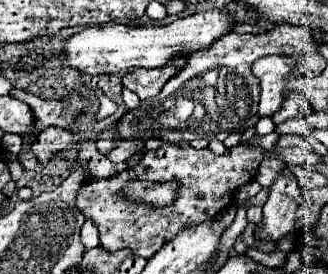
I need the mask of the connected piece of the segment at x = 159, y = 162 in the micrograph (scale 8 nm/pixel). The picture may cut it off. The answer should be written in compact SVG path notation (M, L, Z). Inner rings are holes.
M176 142L176 144L164 144L158 150L148 150L142 158L142 162L136 168L124 170L112 178L104 178L104 180L96 180L96 182L86 182L82 184L82 188L78 190L78 198L76 198L76 206L80 208L80 212L86 218L92 218L94 224L98 226L100 232L100 246L108 252L116 252L120 248L130 248L134 256L142 256L142 258L152 258L168 240L172 240L182 228L194 226L204 222L206 218L216 216L218 212L222 212L228 206L230 196L244 184L248 184L250 180L254 180L258 166L264 158L264 152L260 146L252 146L250 142L240 142L238 146L230 148L230 154L214 154L208 148L206 150L196 150L192 148L188 142ZM128 180L150 180L150 182L178 182L180 190L176 194L176 202L172 202L172 206L152 206L152 204L144 204L144 202L134 202L130 200L126 194L120 196L120 192L124 190Z

